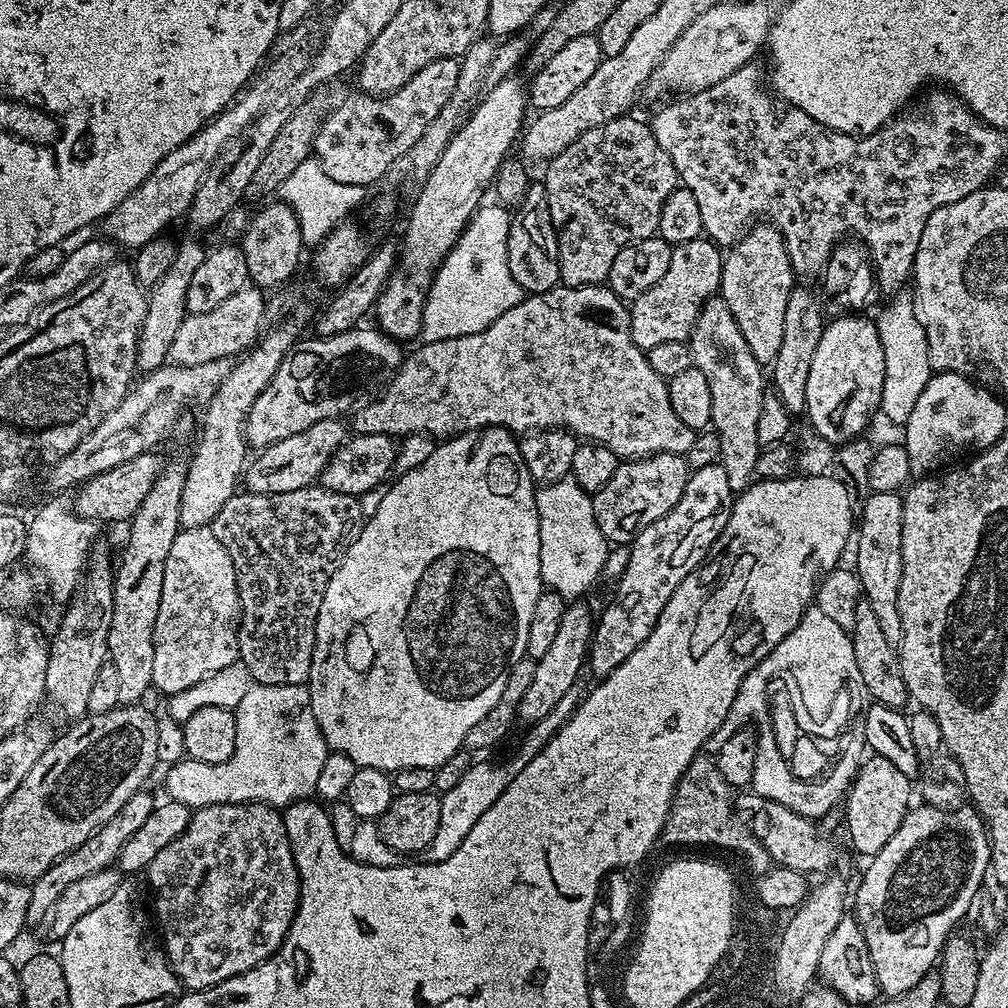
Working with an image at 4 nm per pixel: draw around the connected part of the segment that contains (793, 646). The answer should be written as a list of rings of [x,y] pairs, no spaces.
[[[809,606],[802,614],[798,626],[790,630],[790,634],[786,634],[786,638],[782,638],[782,642],[778,642],[776,649],[765,660],[758,662],[758,666],[754,666],[750,674],[746,674],[746,678],[758,678],[760,684],[756,686],[758,686],[760,698],[764,698],[764,680],[780,666],[794,668],[810,706],[808,712],[812,720],[790,720],[790,722],[802,722],[792,726],[804,726],[812,732],[836,732],[844,724],[850,696],[840,696],[840,694],[868,692],[862,682],[862,674],[858,674],[858,662],[854,662],[854,646],[849,629],[838,626],[838,622],[822,614],[822,610],[815,606]]]

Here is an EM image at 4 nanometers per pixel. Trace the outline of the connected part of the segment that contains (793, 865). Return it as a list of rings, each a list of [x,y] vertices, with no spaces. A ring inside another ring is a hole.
[[[751,790],[741,791],[735,797],[734,811],[741,825],[748,828],[750,834],[758,838],[758,842],[762,842],[762,846],[770,854],[773,865],[798,870],[805,874],[829,871],[827,868],[832,864],[832,848],[828,845],[827,838],[823,836],[825,833],[819,827],[816,829],[812,825],[815,823],[809,817],[782,806],[782,802],[762,798]]]

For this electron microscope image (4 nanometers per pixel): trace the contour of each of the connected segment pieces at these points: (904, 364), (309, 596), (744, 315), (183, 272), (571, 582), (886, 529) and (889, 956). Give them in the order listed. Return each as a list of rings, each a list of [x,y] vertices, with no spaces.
[[[901,290],[889,300],[892,301],[881,310],[880,317],[875,317],[874,320],[886,362],[886,378],[882,382],[880,412],[890,423],[903,426],[907,424],[922,390],[926,390],[926,382],[934,375],[934,369],[930,362],[926,330],[922,330],[922,322],[918,322],[914,310],[913,293]]]
[[[319,486],[290,490],[286,494],[254,494],[240,490],[218,510],[210,527],[214,538],[222,542],[222,550],[230,554],[240,599],[236,651],[239,663],[246,666],[255,683],[294,686],[307,681],[316,641],[316,619],[328,579],[336,573],[336,567],[360,533],[365,519],[357,497]]]
[[[756,222],[727,249],[719,295],[730,306],[750,350],[762,366],[771,365],[782,347],[786,302],[794,287],[794,273],[784,235],[775,224]]]
[[[180,240],[176,249],[174,263],[166,274],[147,293],[146,316],[140,327],[138,342],[136,343],[136,367],[141,373],[153,372],[156,368],[163,368],[170,360],[170,346],[174,342],[174,334],[178,334],[178,326],[186,315],[184,303],[186,290],[190,287],[190,278],[194,278],[194,270],[202,266],[206,248],[196,240]]]
[[[565,478],[537,491],[540,519],[540,578],[551,591],[565,598],[584,598],[596,584],[608,560],[608,539],[598,530],[592,496],[576,480]]]
[[[869,491],[864,508],[858,514],[858,531],[854,536],[854,548],[856,544],[856,564],[854,563],[854,571],[856,577],[860,580],[863,599],[870,602],[870,610],[874,610],[874,615],[877,616],[878,622],[882,622],[882,630],[886,634],[886,642],[890,642],[893,646],[899,645],[902,638],[902,614],[898,606],[898,586],[902,582],[902,510],[904,509],[904,501],[900,492],[874,492]]]
[[[921,803],[921,808],[913,807],[907,814],[906,818],[902,818],[902,826],[898,826],[898,830],[894,830],[890,842],[886,842],[886,846],[882,846],[882,850],[878,850],[878,854],[871,857],[867,861],[868,869],[864,872],[864,877],[860,880],[860,885],[854,888],[854,900],[856,896],[856,909],[854,915],[860,924],[862,934],[866,938],[866,946],[868,953],[872,959],[872,965],[876,971],[876,980],[880,984],[880,991],[885,997],[901,996],[906,990],[910,990],[910,986],[918,986],[918,982],[922,977],[933,971],[934,965],[937,963],[938,957],[943,949],[944,943],[948,937],[953,935],[956,923],[967,914],[973,911],[972,899],[980,892],[980,887],[984,884],[984,875],[987,877],[990,872],[992,862],[992,845],[988,839],[988,825],[980,819],[979,812],[975,808],[968,806],[959,811],[944,811],[935,806]]]

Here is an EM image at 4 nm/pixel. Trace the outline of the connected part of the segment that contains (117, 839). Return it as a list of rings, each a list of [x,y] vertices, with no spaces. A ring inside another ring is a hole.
[[[148,790],[136,792],[122,806],[122,810],[118,810],[118,814],[114,814],[114,818],[110,818],[110,822],[106,822],[95,834],[86,838],[86,842],[82,842],[82,846],[78,846],[78,850],[66,854],[58,862],[54,862],[50,866],[50,870],[46,870],[46,874],[31,881],[28,924],[34,926],[39,920],[41,923],[52,911],[54,902],[58,902],[62,890],[66,890],[66,886],[70,886],[72,882],[78,882],[78,878],[86,878],[95,872],[111,869],[119,857],[122,846],[126,846],[126,842],[138,832],[142,822],[146,822],[146,818],[150,818],[153,807],[154,801]]]

